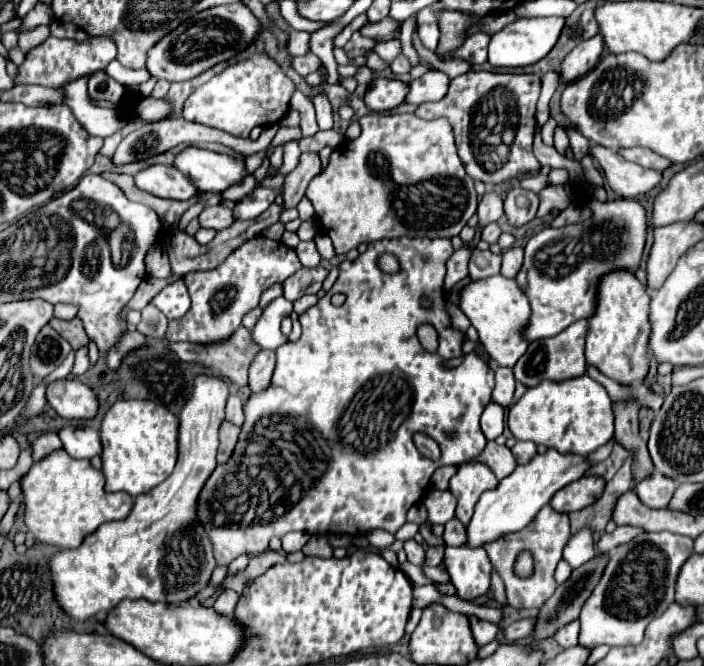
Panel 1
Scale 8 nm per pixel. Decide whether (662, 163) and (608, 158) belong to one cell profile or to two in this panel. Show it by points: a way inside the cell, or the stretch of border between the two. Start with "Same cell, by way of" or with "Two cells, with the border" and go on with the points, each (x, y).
Two cells, with the border (618, 150), (618, 152), (627, 161), (632, 161), (633, 163), (645, 166), (647, 169), (654, 169), (655, 171), (661, 172)

